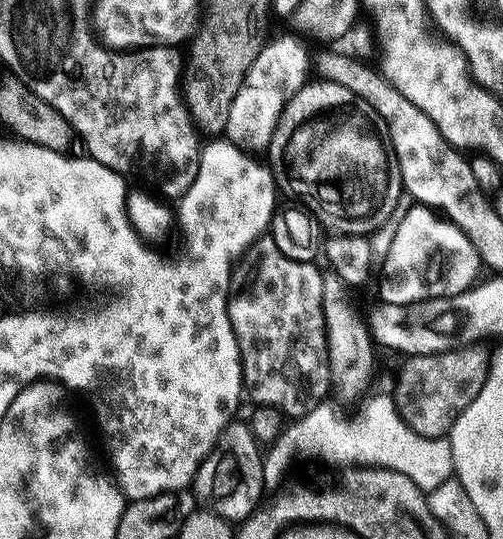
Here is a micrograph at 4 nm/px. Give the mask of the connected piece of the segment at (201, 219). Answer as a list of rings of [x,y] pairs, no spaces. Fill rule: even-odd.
[[[214,137],[209,140],[210,143],[201,148],[199,157],[198,157],[198,172],[196,173],[196,181],[192,181],[192,185],[187,191],[182,194],[182,196],[177,200],[178,203],[178,215],[176,211],[176,219],[182,222],[182,231],[186,234],[186,239],[190,242],[190,251],[189,254],[196,261],[216,261],[216,272],[222,273],[231,266],[232,258],[230,255],[235,255],[234,257],[241,256],[248,248],[252,247],[254,244],[257,244],[258,240],[263,238],[267,234],[268,228],[271,226],[271,219],[273,218],[276,212],[276,205],[274,205],[274,195],[276,196],[276,188],[274,186],[274,175],[270,172],[269,166],[256,163],[253,159],[253,156],[246,154],[242,151],[241,148],[238,148],[229,139],[225,137]]]

